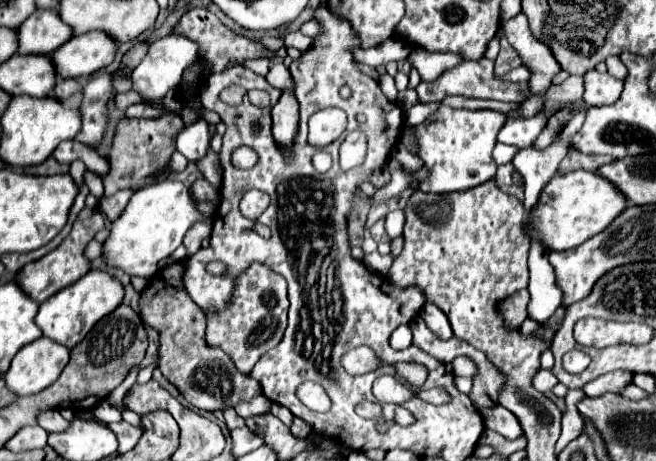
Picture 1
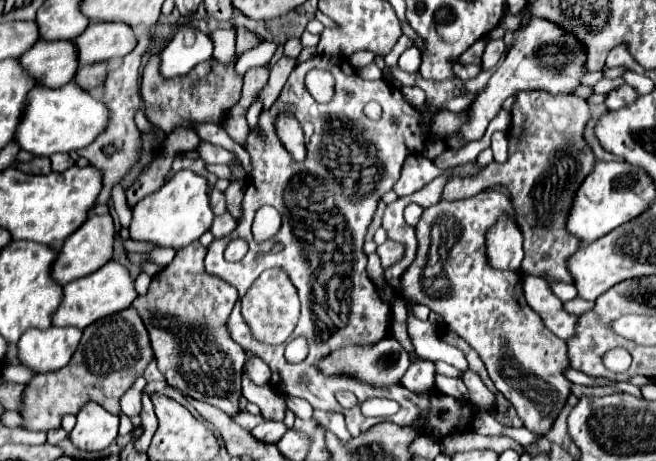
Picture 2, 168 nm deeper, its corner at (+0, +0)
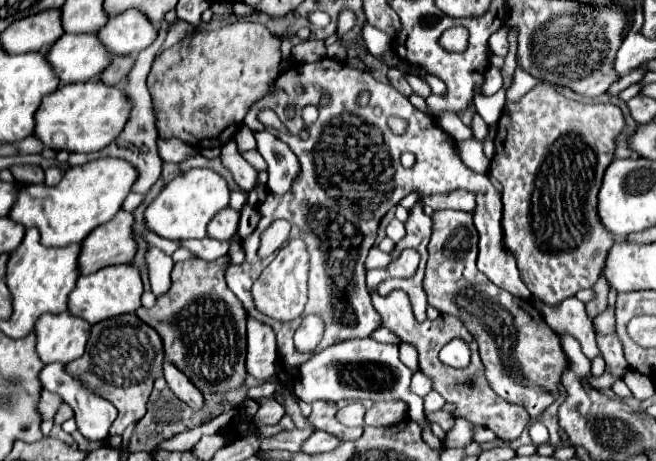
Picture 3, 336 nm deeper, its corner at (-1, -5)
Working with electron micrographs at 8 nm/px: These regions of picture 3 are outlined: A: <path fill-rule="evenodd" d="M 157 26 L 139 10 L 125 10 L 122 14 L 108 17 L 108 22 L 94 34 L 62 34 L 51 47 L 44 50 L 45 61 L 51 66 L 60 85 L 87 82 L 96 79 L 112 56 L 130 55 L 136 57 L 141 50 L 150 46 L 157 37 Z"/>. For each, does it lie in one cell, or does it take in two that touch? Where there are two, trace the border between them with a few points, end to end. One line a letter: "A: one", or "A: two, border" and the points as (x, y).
A: two, border (96, 33), (98, 41), (112, 55)

